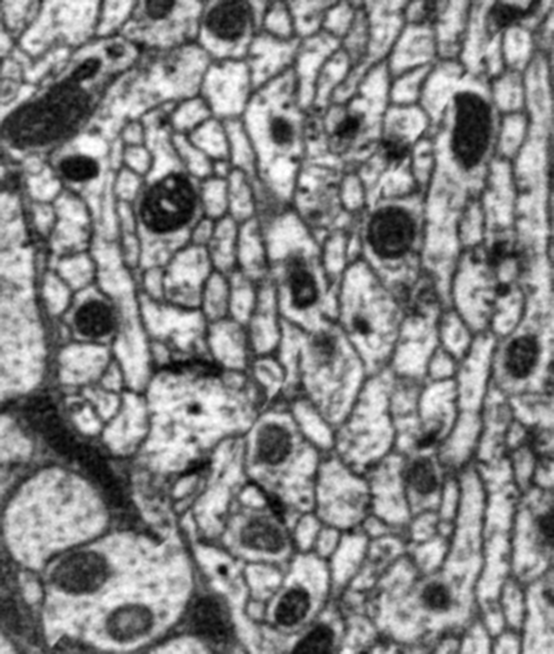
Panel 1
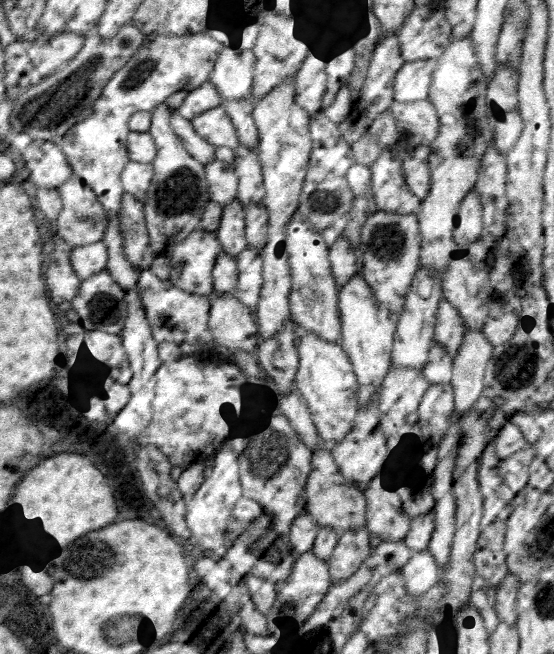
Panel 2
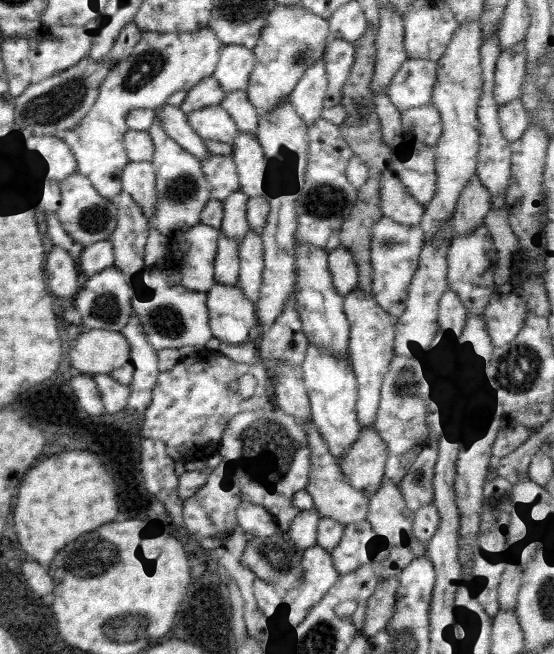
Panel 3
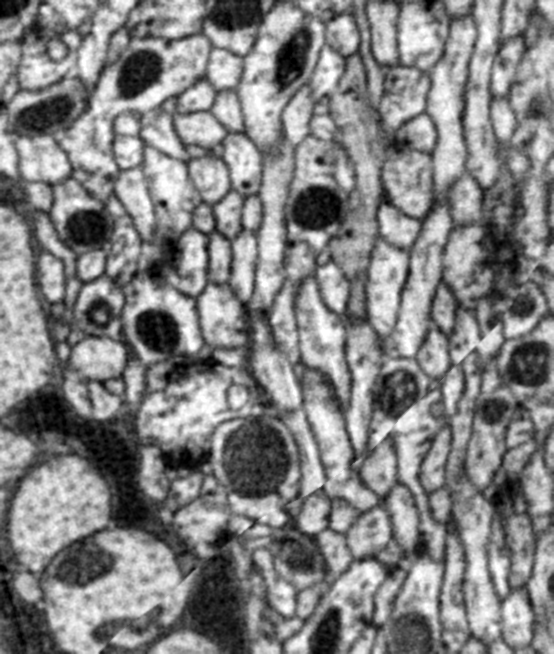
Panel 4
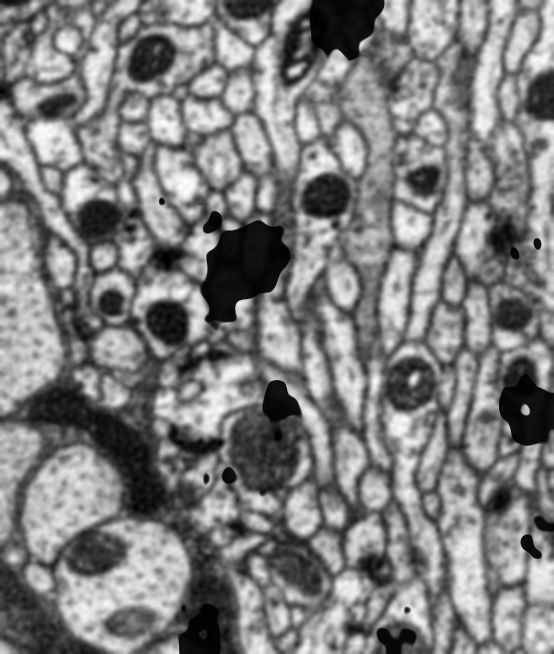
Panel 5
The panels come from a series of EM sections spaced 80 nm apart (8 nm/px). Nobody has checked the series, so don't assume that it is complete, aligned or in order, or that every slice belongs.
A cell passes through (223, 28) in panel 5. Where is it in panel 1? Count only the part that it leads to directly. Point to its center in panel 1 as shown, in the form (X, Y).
(226, 87)

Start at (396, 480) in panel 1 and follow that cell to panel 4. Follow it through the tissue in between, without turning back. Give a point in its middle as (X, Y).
(400, 502)

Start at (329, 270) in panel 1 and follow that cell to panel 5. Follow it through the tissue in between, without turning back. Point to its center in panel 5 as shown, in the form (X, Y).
(343, 282)

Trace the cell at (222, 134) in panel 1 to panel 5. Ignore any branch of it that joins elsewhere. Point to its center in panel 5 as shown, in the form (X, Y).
(209, 116)

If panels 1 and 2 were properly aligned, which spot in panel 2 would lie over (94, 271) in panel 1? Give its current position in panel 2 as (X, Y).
(101, 262)

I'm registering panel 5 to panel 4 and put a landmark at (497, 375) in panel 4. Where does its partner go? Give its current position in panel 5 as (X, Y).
(487, 384)

